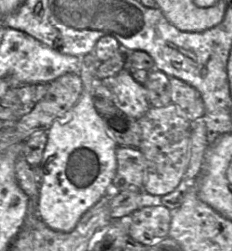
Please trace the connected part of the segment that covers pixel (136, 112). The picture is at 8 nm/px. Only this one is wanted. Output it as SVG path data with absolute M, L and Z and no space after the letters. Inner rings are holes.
M127 69L100 80L111 89L115 105L136 120L143 117L151 107L144 85L136 82Z

